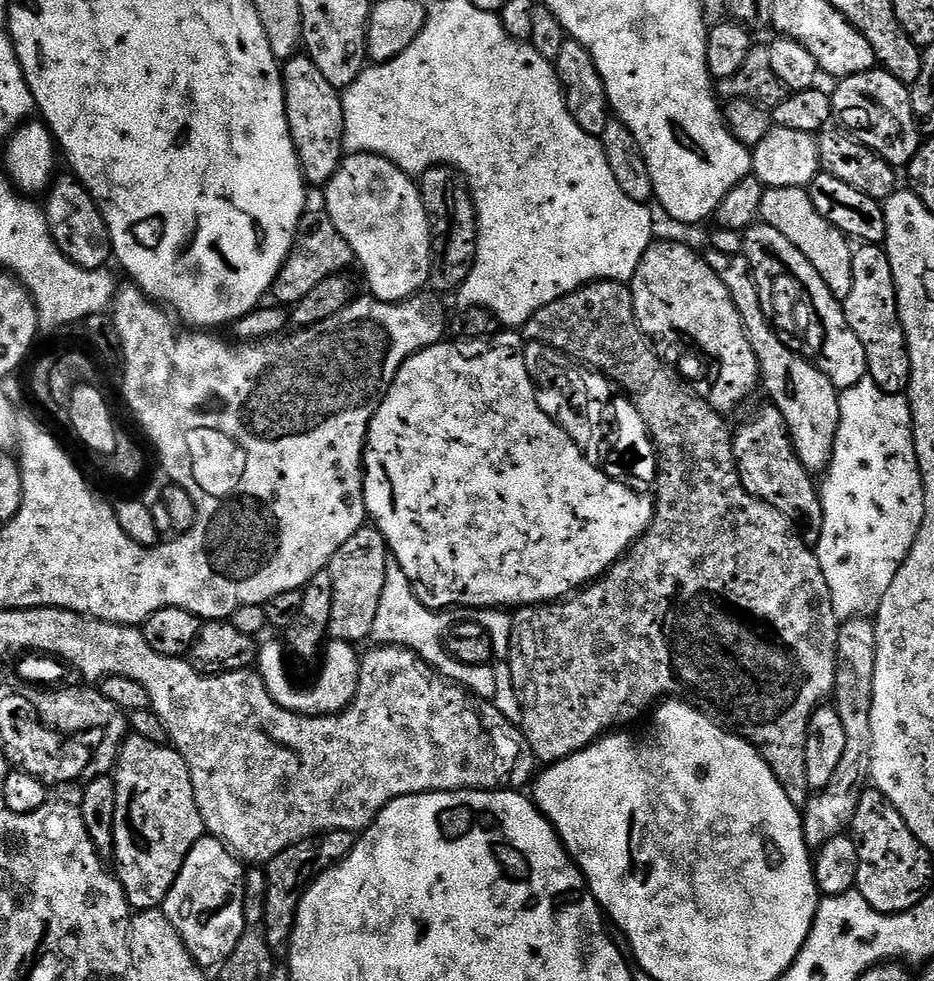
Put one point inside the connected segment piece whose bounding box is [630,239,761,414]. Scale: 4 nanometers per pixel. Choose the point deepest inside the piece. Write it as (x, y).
(679, 302)

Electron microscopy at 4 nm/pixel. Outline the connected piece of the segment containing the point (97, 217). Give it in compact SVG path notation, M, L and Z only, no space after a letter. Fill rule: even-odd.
M71 174L57 175L47 189L47 196L48 201L43 201L42 207L58 250L62 250L62 254L66 254L66 258L70 258L74 266L82 266L86 270L104 268L107 260L113 259L112 239L95 198Z

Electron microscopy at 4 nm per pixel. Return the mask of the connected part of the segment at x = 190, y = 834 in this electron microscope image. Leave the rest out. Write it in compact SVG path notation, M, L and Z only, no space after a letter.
M129 735L116 759L114 779L117 790L117 809L114 813L113 850L114 872L132 910L156 910L163 905L170 886L186 862L186 854L205 836L202 814L194 798L194 782L182 754L167 743L155 744L144 736Z

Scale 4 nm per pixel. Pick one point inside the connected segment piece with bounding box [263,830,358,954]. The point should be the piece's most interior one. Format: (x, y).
(288, 875)

